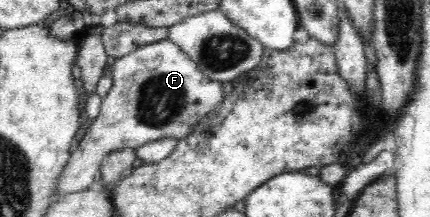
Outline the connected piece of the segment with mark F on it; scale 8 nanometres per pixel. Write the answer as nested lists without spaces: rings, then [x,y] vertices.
[[[168,39],[116,58],[111,75],[113,85],[103,97],[99,116],[56,177],[54,193],[57,197],[94,186],[95,173],[103,159],[113,151],[136,149],[163,138],[184,138],[199,125],[200,119],[223,101],[223,85],[205,77],[196,63]]]

